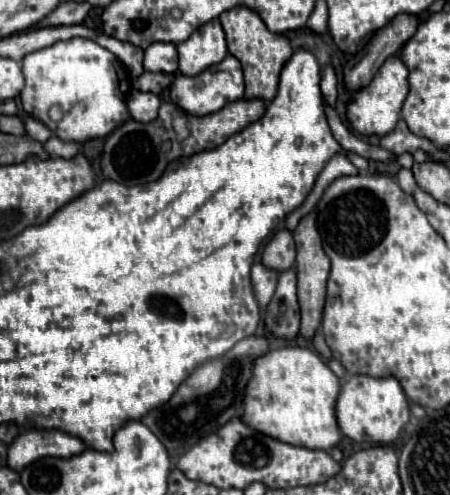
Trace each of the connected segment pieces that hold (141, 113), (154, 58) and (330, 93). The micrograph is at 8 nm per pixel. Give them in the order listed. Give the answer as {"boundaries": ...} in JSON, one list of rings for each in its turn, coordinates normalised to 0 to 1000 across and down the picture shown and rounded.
{"boundaries":[[[[296,186],[287,202],[287,226],[304,246],[340,246],[353,230],[353,218],[358,218],[358,202],[344,190]]],[[[344,85],[322,101],[318,137],[327,145],[362,145],[362,149],[389,149],[393,145],[393,101],[384,89]]],[[[727,133],[727,141],[718,145],[718,158],[713,158],[713,186],[718,186],[718,198],[727,206],[727,214],[744,214],[744,202],[749,202],[749,182],[744,182],[744,145],[736,133]]]]}

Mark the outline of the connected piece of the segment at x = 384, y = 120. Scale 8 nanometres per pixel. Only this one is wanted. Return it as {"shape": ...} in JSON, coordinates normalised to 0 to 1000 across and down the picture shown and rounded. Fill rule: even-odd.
{"shape":[[[864,113],[847,141],[838,141],[829,166],[820,166],[820,174],[811,174],[811,182],[793,182],[793,190],[780,190],[780,202],[771,206],[771,242],[780,251],[780,259],[789,267],[798,267],[802,275],[856,275],[864,271],[882,242],[887,242],[887,226],[891,226],[891,210],[909,186],[904,174],[904,137],[891,125],[887,113]]]}

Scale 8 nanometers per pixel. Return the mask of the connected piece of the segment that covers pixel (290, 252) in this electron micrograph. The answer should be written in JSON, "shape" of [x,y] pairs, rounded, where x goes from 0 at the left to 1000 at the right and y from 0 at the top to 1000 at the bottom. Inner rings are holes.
{"shape":[[[620,465],[589,497],[580,529],[602,545],[633,549],[656,537],[656,489],[642,465]]]}

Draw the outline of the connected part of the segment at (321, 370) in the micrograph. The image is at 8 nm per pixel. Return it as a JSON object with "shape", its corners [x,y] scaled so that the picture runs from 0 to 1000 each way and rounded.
{"shape":[[[633,699],[633,703],[607,707],[607,715],[589,715],[589,723],[571,723],[571,739],[562,739],[562,772],[544,780],[536,848],[549,861],[562,861],[562,869],[580,877],[598,877],[620,893],[678,901],[696,909],[727,909],[758,889],[758,873],[744,848],[744,808],[749,808],[753,784],[758,784],[753,764],[736,752],[727,731],[713,727],[704,711],[687,703],[664,703],[664,699]]]}

